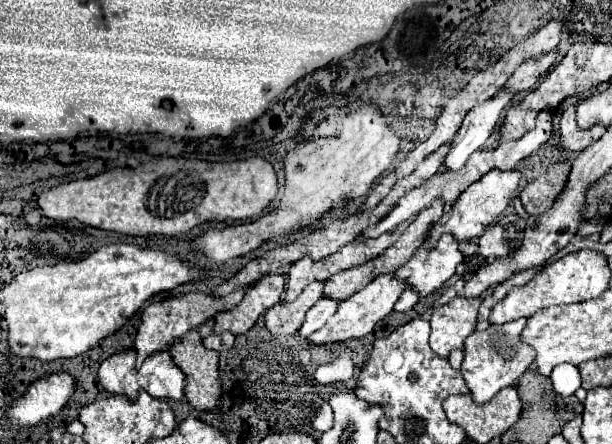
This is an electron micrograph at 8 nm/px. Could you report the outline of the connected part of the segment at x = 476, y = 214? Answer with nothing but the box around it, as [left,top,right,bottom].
[427,170,521,242]

